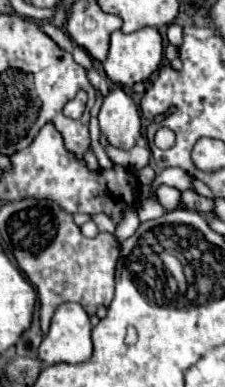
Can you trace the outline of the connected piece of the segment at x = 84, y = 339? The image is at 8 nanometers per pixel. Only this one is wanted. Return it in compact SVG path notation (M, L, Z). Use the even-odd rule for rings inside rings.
M67 302L55 310L49 332L39 346L39 360L45 366L67 362L79 364L93 354L91 322L83 306Z

